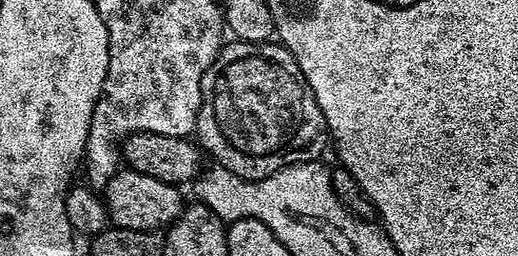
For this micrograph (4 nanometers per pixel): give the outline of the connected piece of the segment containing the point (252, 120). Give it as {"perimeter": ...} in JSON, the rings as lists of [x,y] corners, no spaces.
{"perimeter":[[[279,42],[241,43],[221,46],[216,60],[206,69],[202,81],[202,105],[196,118],[195,138],[199,146],[213,155],[215,162],[230,173],[247,179],[264,179],[291,163],[310,163],[321,158],[330,136],[324,126],[324,114],[290,52]]]}

